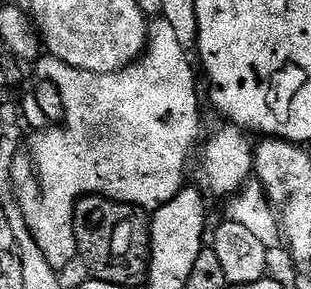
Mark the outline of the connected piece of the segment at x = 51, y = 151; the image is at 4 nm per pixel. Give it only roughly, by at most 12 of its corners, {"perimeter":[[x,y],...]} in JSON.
{"perimeter":[[189,50],[77,72],[32,141],[18,208],[58,271],[76,202],[159,207],[200,137]]}

